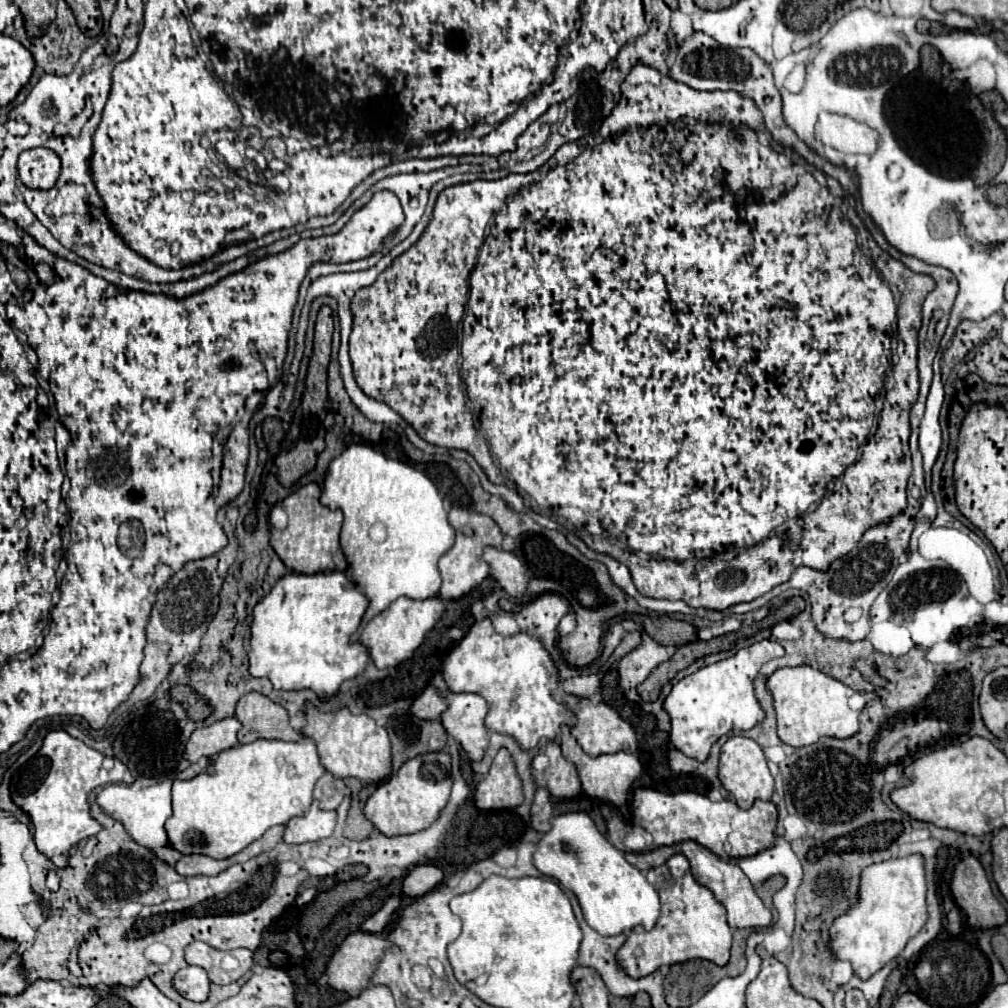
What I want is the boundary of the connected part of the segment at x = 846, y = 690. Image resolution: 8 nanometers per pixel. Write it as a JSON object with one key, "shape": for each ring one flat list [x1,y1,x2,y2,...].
{"shape":[[809,665,781,667,767,679,767,687,775,699,779,737,791,747,813,745,821,737,847,739,859,731,859,713,849,707,853,689,819,669]]}

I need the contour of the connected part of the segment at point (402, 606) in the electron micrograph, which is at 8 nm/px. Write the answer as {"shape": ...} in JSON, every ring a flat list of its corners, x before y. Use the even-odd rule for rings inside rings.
{"shape":[[429,597,429,599,397,599,393,601,383,613,373,617,367,627,363,629,361,643,369,647,371,659,379,669,395,667,403,661,409,661,417,647,423,643,425,635,435,627,435,623,441,619,443,613,443,599,441,597]]}

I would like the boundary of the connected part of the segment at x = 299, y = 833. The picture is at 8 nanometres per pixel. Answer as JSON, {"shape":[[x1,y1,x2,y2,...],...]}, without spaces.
{"shape":[[313,805,305,815,293,817,287,823,283,841,285,843,307,843,325,839,333,833,337,821,337,811,323,811,317,805]]}

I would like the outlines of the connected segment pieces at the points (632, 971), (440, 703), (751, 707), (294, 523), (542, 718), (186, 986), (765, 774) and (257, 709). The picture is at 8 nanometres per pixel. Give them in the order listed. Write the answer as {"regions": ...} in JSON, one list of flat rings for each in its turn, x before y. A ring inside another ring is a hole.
{"regions":[[[683,853,671,855,663,865,647,871,647,881,659,893,661,915,653,931,635,927,627,935,627,941,617,953,619,965,635,979,653,973,661,965,673,965,689,959,709,959,717,965,725,965,731,949,731,927,725,919,725,907,715,899,713,891,695,881,687,857]],[[427,687,411,705,411,713,417,715,419,719,439,719,441,713,447,709,445,699,439,695,437,687]],[[763,639,751,647,739,649,733,657,701,667,699,671,675,683,663,705,671,715,671,743,687,757,705,761,713,743,721,735,727,735,729,731,747,731,761,723,765,719,765,711,755,697,753,679,759,673,761,665,773,657,781,657,783,653,785,649,777,641]],[[309,483,289,495,281,507,289,515,289,527,281,533,275,533,271,537,271,545,281,557,281,561,293,569,295,573,305,573,305,575,315,575,321,571,345,571,349,567,341,545,339,545,339,531,343,523,343,513,331,511,329,507,323,507,319,501,321,489,317,483]],[[489,619,477,621,447,655,443,679,453,693,481,695,489,703,487,729,515,737,523,749,537,747,541,737,553,741,559,735,561,705,551,697,551,689,559,685,557,667,541,641,527,633,503,637,493,629]],[[189,965,177,971,173,985,189,1001,205,1001,209,997,209,977,203,967]],[[729,737,721,747,721,763,719,763,719,779,723,787,733,795,735,803,741,809,749,809,753,801,769,801,773,795,773,777,769,773,767,761,763,757,763,749,749,737]],[[261,693,245,695,237,703,235,717,243,725,243,729,239,731,239,743,251,743,255,739,303,739,303,735,291,727,287,709]]]}

